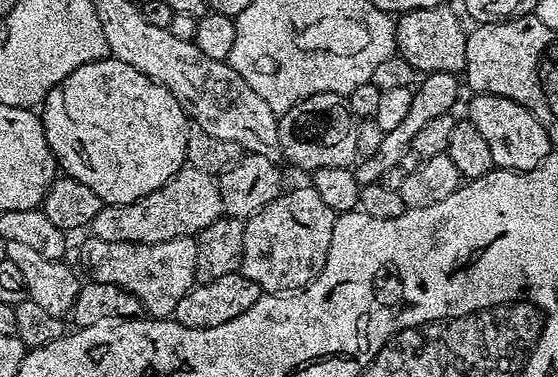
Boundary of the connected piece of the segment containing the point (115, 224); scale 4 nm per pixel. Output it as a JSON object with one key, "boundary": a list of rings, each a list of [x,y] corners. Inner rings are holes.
{"boundary":[[[185,164],[176,175],[170,180],[166,180],[166,184],[162,184],[162,188],[158,188],[130,204],[101,205],[98,216],[94,216],[92,221],[90,234],[91,237],[98,240],[110,240],[114,244],[126,244],[127,242],[158,244],[166,240],[190,238],[198,235],[202,232],[202,228],[210,228],[210,224],[214,224],[214,220],[218,220],[223,214],[222,192],[220,191],[219,181],[213,175]]]}

